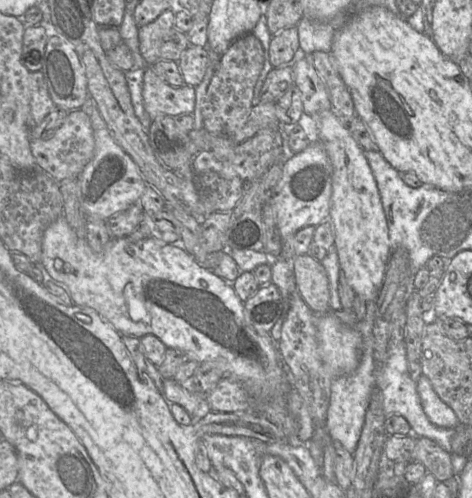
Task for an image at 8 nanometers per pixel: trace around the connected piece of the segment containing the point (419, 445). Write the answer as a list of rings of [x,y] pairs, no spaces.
[[[417,437],[416,438],[416,444],[415,444],[414,450],[411,454],[410,461],[397,461],[397,462],[404,462],[405,465],[407,465],[407,463],[409,463],[409,462],[422,463],[427,470],[427,473],[431,473],[432,475],[434,475],[434,477],[436,478],[436,480],[438,482],[445,482],[446,480],[448,480],[454,476],[454,471],[453,471],[452,463],[451,463],[450,454],[447,451],[445,451],[440,445],[438,445],[435,441],[433,441],[429,438],[426,438],[426,437]]]

